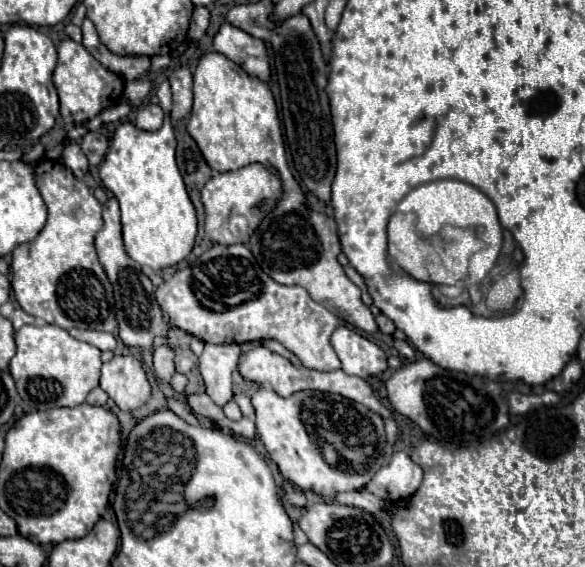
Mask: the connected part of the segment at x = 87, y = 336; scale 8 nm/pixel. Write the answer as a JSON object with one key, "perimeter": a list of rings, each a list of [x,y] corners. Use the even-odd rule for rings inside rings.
{"perimeter":[[[72,328],[70,334],[74,338],[80,338],[82,342],[88,342],[100,350],[114,350],[116,348],[116,340],[110,332],[96,332],[96,330],[76,330]]]}

